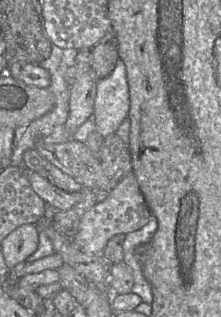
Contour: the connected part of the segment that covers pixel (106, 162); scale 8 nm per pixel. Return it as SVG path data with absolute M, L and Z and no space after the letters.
M116 133L104 138L98 152L92 152L85 143L72 138L66 143L58 144L38 138L34 149L77 183L93 191L110 192L125 176L133 172L129 144L126 145Z

